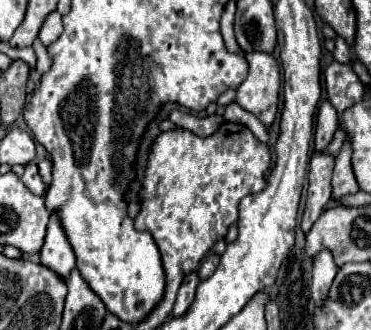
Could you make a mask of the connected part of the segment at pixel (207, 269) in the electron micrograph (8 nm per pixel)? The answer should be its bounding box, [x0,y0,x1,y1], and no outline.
[198,254,220,280]

